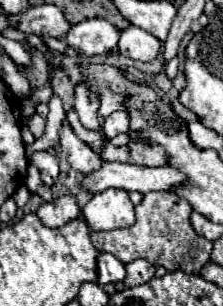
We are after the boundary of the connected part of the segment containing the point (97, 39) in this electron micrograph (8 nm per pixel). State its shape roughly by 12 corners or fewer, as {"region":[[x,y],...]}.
{"region":[[109,20],[73,24],[67,46],[85,56],[113,52],[119,30]]}

